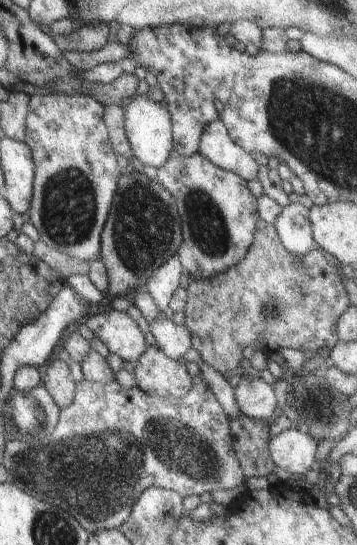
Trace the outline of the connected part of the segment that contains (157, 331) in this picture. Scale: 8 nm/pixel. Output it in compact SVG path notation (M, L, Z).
M166 318L146 320L156 344L171 359L182 358L192 348L192 337L186 325L179 326Z

